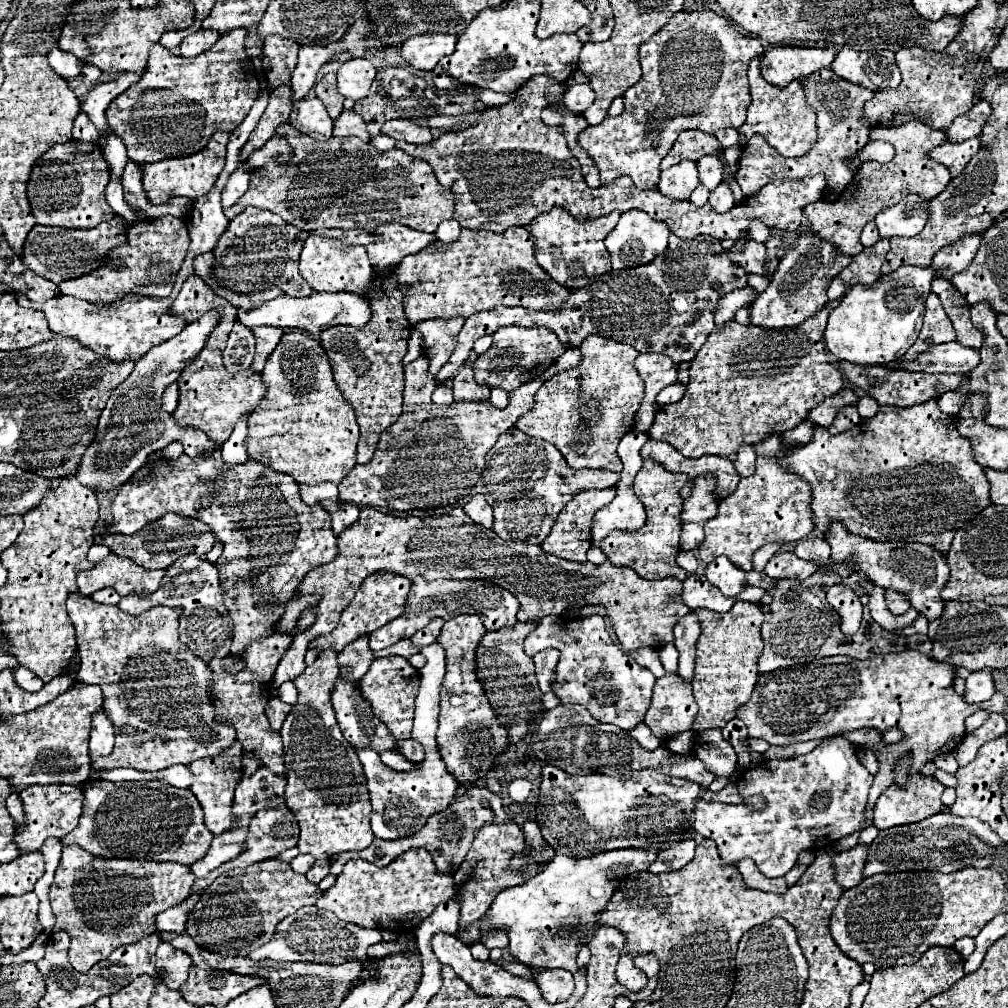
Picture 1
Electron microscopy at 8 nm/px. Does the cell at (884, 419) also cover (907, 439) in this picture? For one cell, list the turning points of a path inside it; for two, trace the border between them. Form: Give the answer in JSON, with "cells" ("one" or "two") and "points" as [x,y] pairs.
{"cells":"one","points":[[901,422]]}

